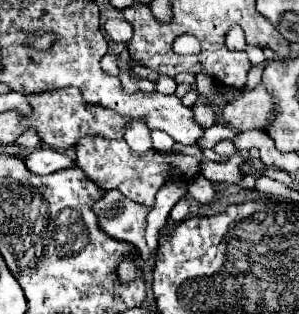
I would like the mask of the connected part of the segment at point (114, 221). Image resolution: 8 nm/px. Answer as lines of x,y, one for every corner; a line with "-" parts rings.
107,190
93,206
93,212
99,218
99,228
107,236
139,246
143,254
147,252
147,246
143,246
143,226
147,210
147,206
125,198
119,190

